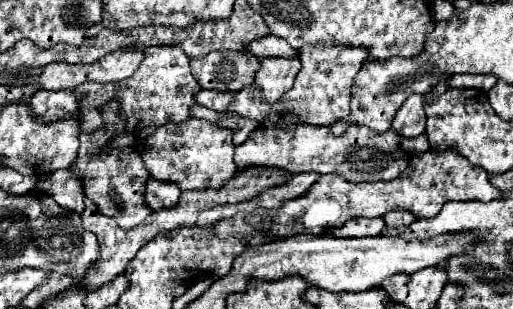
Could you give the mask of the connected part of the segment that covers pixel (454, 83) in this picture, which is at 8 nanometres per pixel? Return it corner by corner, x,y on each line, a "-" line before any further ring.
454,74
448,80
450,88
474,88
488,92
496,84
496,78
492,74

